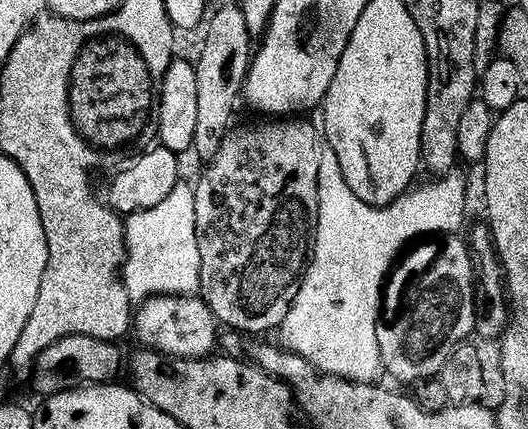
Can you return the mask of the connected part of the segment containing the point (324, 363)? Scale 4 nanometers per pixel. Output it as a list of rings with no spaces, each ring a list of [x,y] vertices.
[[[321,142],[318,161],[318,189],[320,190],[320,208],[314,224],[314,250],[310,262],[302,276],[300,291],[292,302],[290,313],[286,313],[284,324],[278,329],[278,335],[293,351],[293,356],[312,364],[317,371],[326,375],[337,375],[339,379],[349,379],[351,383],[375,384],[382,375],[380,366],[380,346],[376,340],[376,291],[380,291],[380,275],[392,259],[392,251],[408,239],[408,235],[420,235],[420,231],[459,232],[464,223],[464,210],[470,198],[470,183],[460,173],[441,175],[438,181],[428,181],[421,191],[409,190],[401,199],[395,199],[389,207],[371,207],[362,201],[346,185],[342,177],[342,165],[328,142]]]

